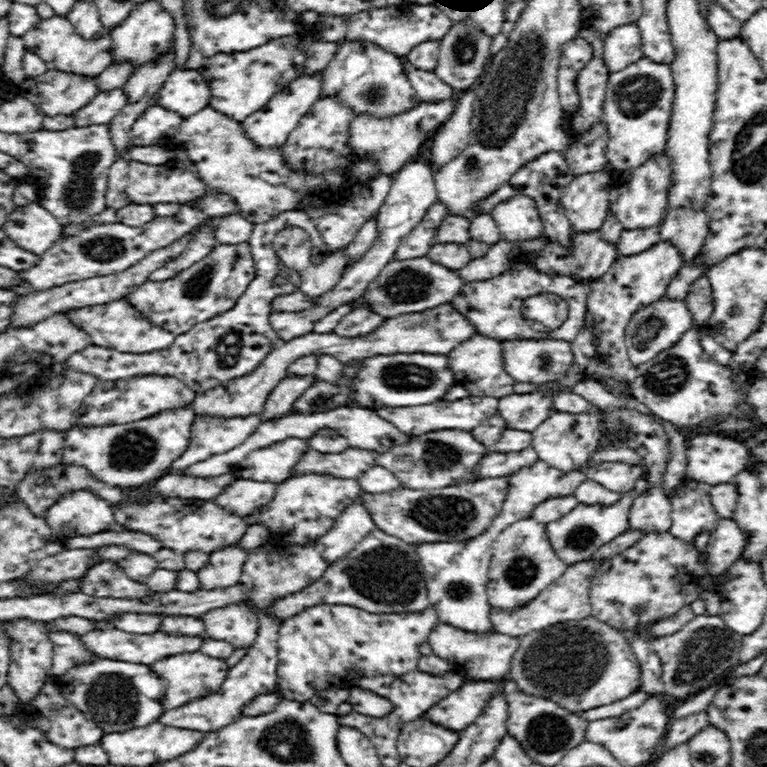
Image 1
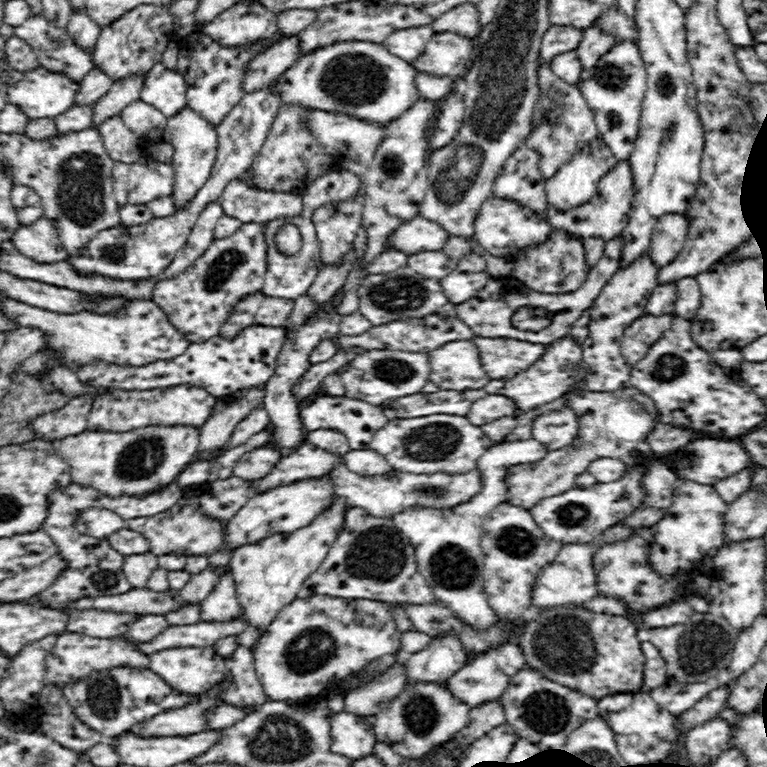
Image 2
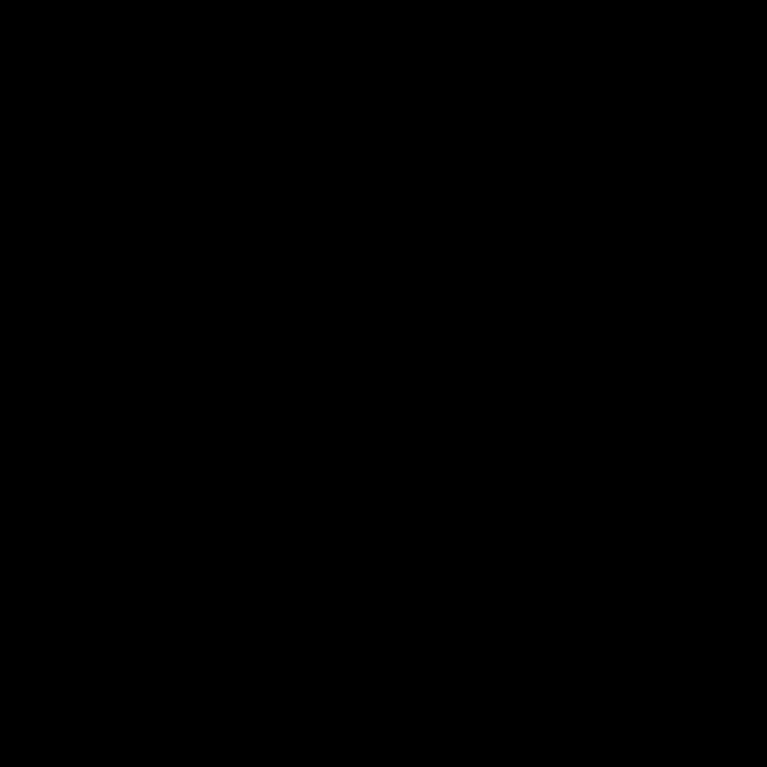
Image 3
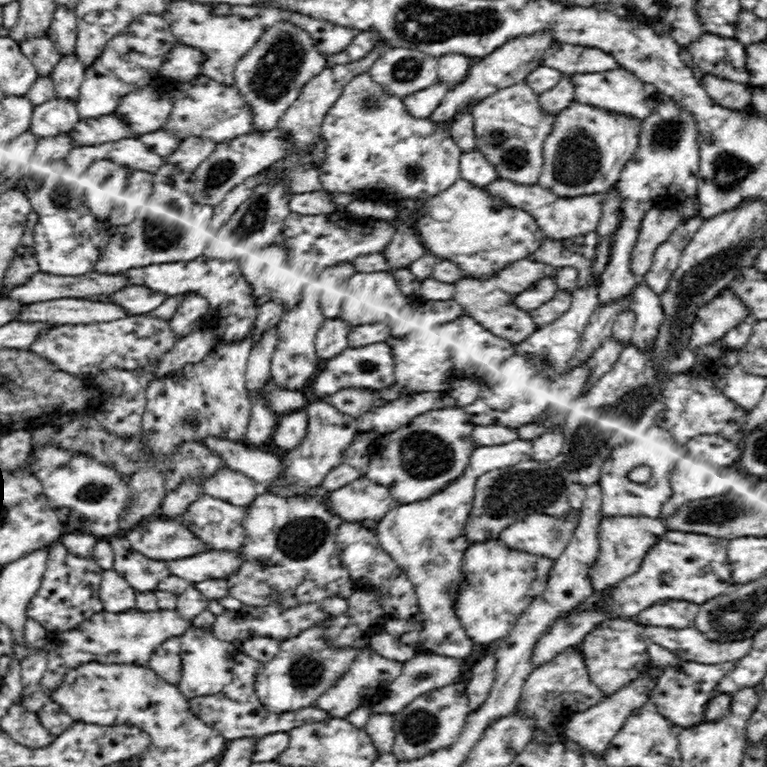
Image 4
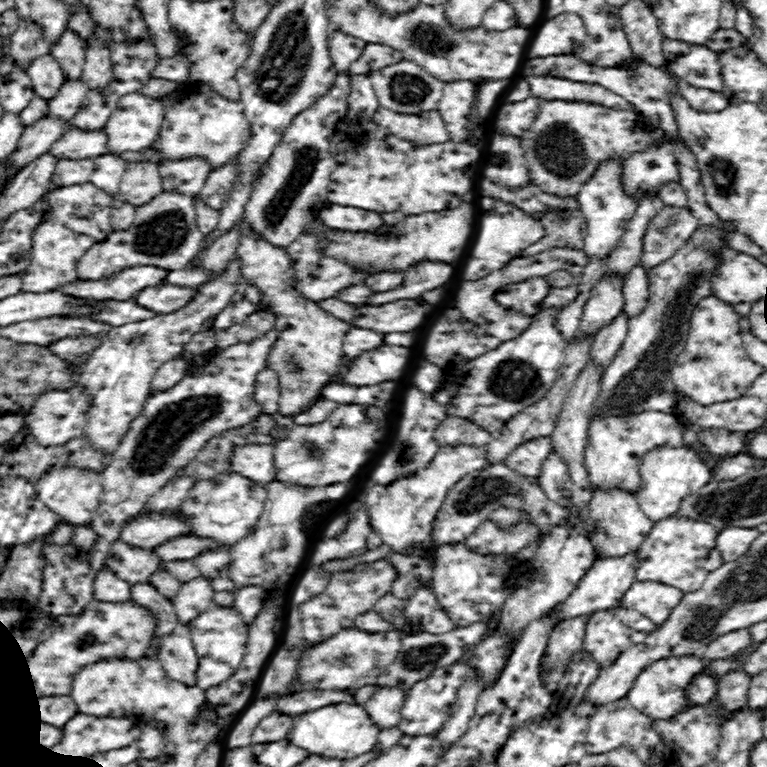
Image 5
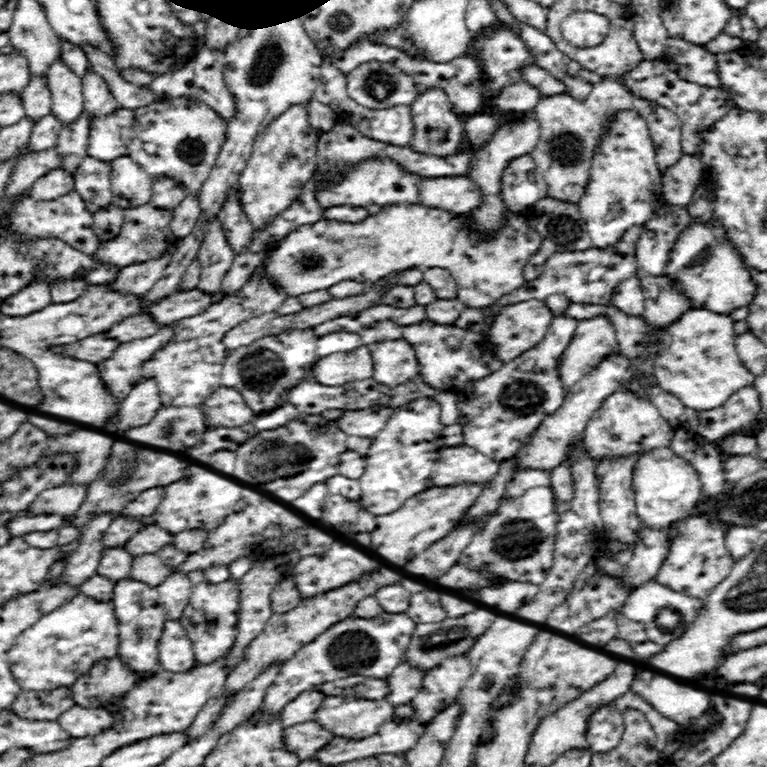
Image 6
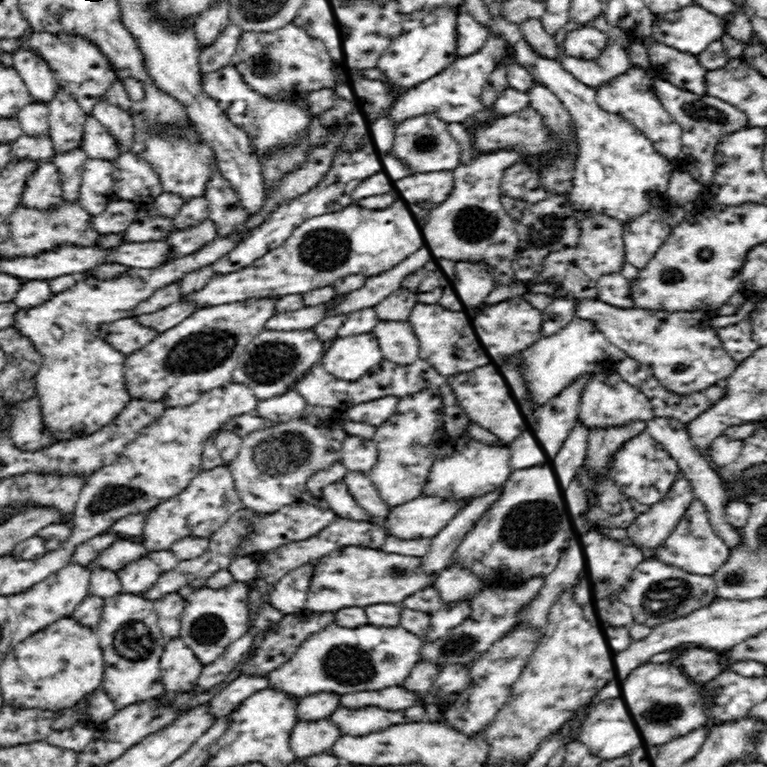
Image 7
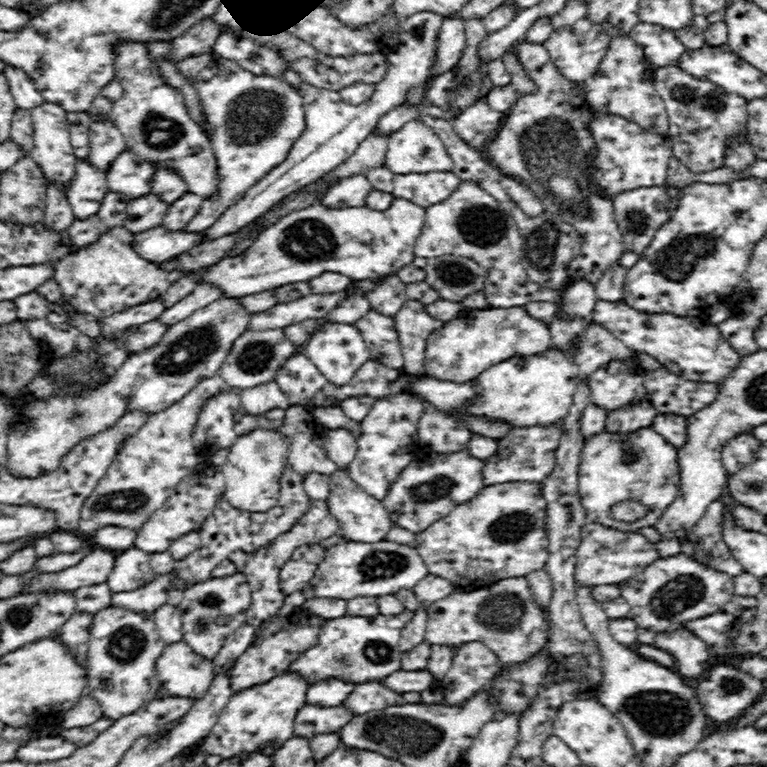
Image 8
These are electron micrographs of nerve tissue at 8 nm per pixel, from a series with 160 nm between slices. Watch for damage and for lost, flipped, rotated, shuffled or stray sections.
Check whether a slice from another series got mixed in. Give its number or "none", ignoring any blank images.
none

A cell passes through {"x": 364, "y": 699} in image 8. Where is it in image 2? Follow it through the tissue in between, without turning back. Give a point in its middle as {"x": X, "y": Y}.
{"x": 290, "y": 741}

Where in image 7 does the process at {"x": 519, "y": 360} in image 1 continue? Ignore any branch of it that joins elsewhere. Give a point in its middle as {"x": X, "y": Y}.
{"x": 451, "y": 342}

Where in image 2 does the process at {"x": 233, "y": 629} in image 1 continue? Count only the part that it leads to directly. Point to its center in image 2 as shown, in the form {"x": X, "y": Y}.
{"x": 223, "y": 605}

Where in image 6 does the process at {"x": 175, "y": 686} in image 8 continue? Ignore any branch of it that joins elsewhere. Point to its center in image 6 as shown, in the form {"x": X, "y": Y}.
{"x": 177, "y": 654}

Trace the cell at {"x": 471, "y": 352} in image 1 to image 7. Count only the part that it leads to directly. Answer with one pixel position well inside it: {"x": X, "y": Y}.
{"x": 398, "y": 343}

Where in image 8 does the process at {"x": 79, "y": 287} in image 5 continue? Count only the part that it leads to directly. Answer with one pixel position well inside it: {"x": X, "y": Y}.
{"x": 255, "y": 119}

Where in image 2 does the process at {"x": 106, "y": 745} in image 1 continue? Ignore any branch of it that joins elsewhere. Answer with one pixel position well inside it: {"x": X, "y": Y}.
{"x": 160, "y": 754}

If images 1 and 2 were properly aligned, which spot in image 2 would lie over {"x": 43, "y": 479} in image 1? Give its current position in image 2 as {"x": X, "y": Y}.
{"x": 63, "y": 481}

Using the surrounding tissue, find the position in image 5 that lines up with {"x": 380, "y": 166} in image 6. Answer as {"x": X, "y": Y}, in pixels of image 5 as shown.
{"x": 400, "y": 172}

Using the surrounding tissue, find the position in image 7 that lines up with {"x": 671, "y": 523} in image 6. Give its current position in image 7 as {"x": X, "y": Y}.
{"x": 661, "y": 509}

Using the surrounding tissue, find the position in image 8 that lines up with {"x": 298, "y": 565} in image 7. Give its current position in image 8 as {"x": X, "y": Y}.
{"x": 291, "y": 561}

